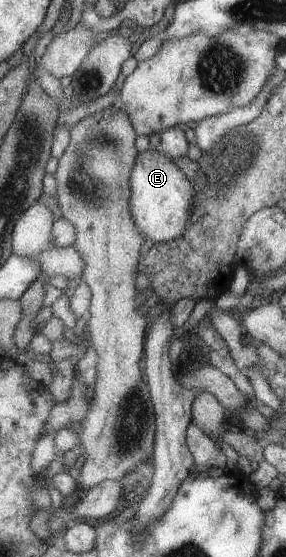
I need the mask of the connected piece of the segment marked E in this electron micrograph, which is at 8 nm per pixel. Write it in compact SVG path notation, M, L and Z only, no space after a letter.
M151 147L137 153L128 183L130 215L139 233L153 242L169 242L182 235L192 206L192 183L169 158Z

